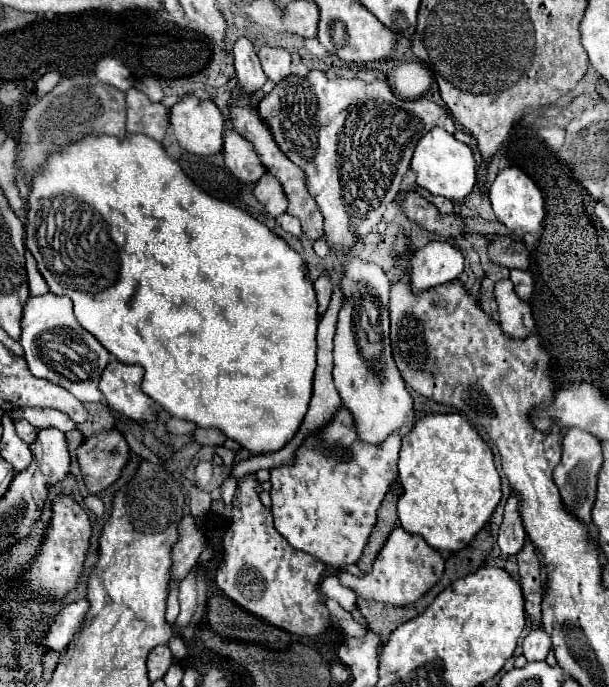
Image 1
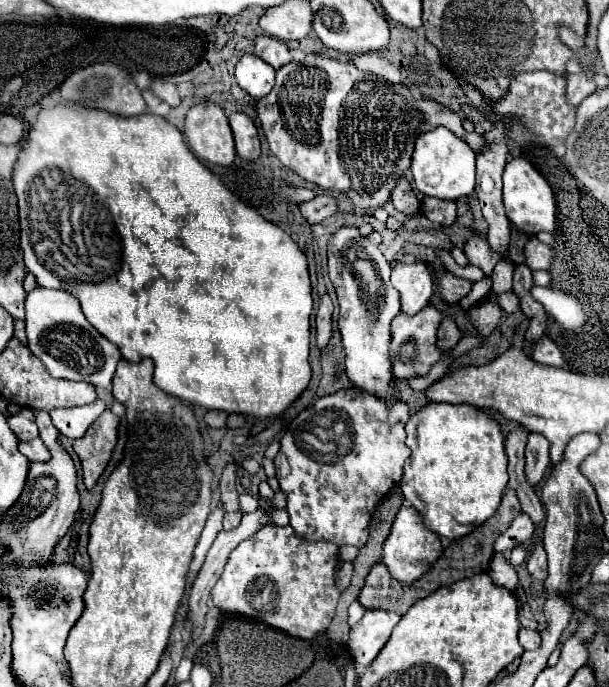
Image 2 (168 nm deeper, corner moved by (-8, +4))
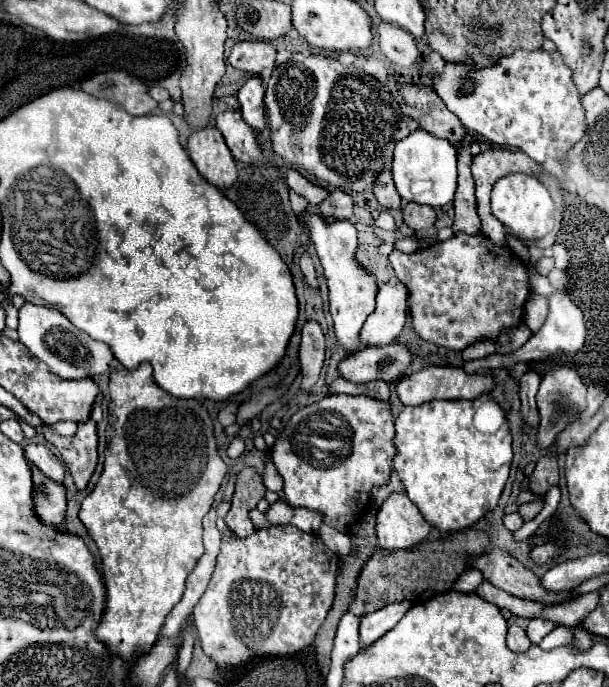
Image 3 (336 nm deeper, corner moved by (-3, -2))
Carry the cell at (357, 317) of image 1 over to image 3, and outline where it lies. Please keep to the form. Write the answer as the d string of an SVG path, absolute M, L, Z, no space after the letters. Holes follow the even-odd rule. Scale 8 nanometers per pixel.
M304 215L306 223L312 233L312 241L316 245L316 253L320 257L320 263L324 267L326 283L328 283L328 297L330 297L330 315L334 317L334 331L338 343L346 349L346 353L356 353L356 349L362 349L360 331L372 309L376 309L376 275L370 273L364 265L356 261L358 251L358 231L348 221L334 221L328 223L320 215Z

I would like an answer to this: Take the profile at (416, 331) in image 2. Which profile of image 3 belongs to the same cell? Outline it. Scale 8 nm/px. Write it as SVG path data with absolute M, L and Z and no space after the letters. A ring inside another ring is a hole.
M404 343L364 347L340 363L340 375L348 381L368 383L376 379L400 379L412 365L414 355Z

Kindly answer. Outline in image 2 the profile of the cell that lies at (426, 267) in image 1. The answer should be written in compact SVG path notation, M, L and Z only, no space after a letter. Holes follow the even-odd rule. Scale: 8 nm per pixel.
M423 261L395 265L391 285L401 293L401 313L409 317L419 313L429 303L435 289L431 267Z

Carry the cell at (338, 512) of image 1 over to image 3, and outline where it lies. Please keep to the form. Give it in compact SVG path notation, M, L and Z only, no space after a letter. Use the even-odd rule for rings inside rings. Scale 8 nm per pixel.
M330 395L292 415L270 449L276 471L284 479L290 507L304 507L322 515L322 523L350 533L370 505L372 489L388 483L394 443L392 403L372 397Z

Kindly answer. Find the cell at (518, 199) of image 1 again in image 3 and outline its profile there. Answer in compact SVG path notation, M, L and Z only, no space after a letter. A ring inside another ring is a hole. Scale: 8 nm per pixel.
M508 173L494 183L492 189L492 213L522 241L536 241L546 237L554 227L554 201L548 189L532 175Z

